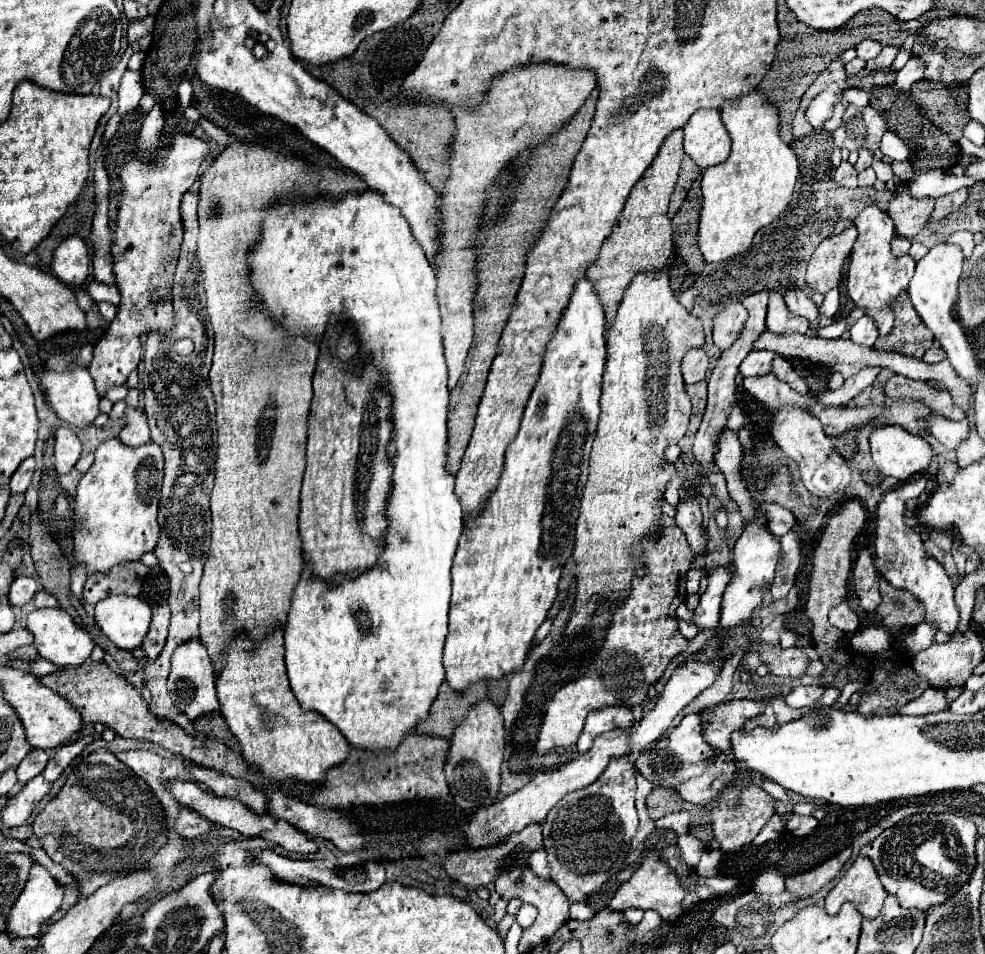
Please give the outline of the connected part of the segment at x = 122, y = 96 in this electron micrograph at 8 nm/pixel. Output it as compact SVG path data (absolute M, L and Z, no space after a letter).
M127 69L121 79L121 87L119 87L119 117L133 111L139 105L141 97L143 97L141 75Z

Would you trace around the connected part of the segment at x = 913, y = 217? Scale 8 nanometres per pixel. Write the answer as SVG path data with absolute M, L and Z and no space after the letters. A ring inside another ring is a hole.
M903 189L901 193L897 193L889 201L889 209L887 209L887 215L895 223L897 237L905 237L905 239L915 237L923 229L927 217L931 215L933 205L935 205L933 197L915 199L909 193L909 189Z

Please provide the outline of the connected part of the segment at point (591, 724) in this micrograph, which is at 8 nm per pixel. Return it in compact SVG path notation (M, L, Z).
M611 705L603 709L595 709L587 715L585 727L579 735L576 747L579 753L588 751L593 745L593 739L613 727L631 727L633 725L633 711L625 705Z

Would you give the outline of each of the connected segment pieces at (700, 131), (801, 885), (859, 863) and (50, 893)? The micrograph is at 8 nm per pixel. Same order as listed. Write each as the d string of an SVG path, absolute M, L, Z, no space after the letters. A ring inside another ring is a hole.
M699 109L685 125L685 153L707 169L729 157L731 137L721 121L719 109Z
M851 847L843 849L839 855L823 861L821 865L815 865L809 871L801 871L801 873L793 873L785 877L785 887L787 891L791 891L797 899L809 897L815 891L819 891L825 883L829 883L843 867L843 863L851 857Z
M857 857L839 883L825 897L825 911L835 915L843 901L855 903L859 913L867 919L875 919L881 913L887 891L879 881L879 875L867 857Z
M33 863L25 889L15 901L9 917L7 931L13 937L39 935L41 923L49 921L63 901L65 887L39 863Z

